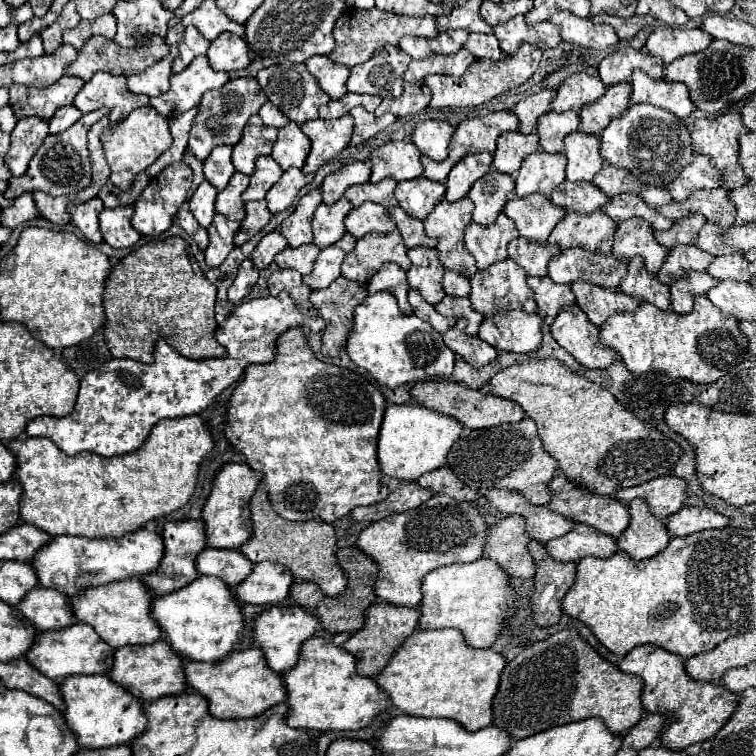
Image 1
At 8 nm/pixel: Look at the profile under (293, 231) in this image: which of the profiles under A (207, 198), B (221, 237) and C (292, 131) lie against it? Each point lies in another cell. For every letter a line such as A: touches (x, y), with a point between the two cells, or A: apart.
A: apart
B: apart
C: apart

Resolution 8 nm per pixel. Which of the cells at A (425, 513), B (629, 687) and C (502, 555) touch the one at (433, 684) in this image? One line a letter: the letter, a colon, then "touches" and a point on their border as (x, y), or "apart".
A: apart
B: touches (496, 693)
C: apart

